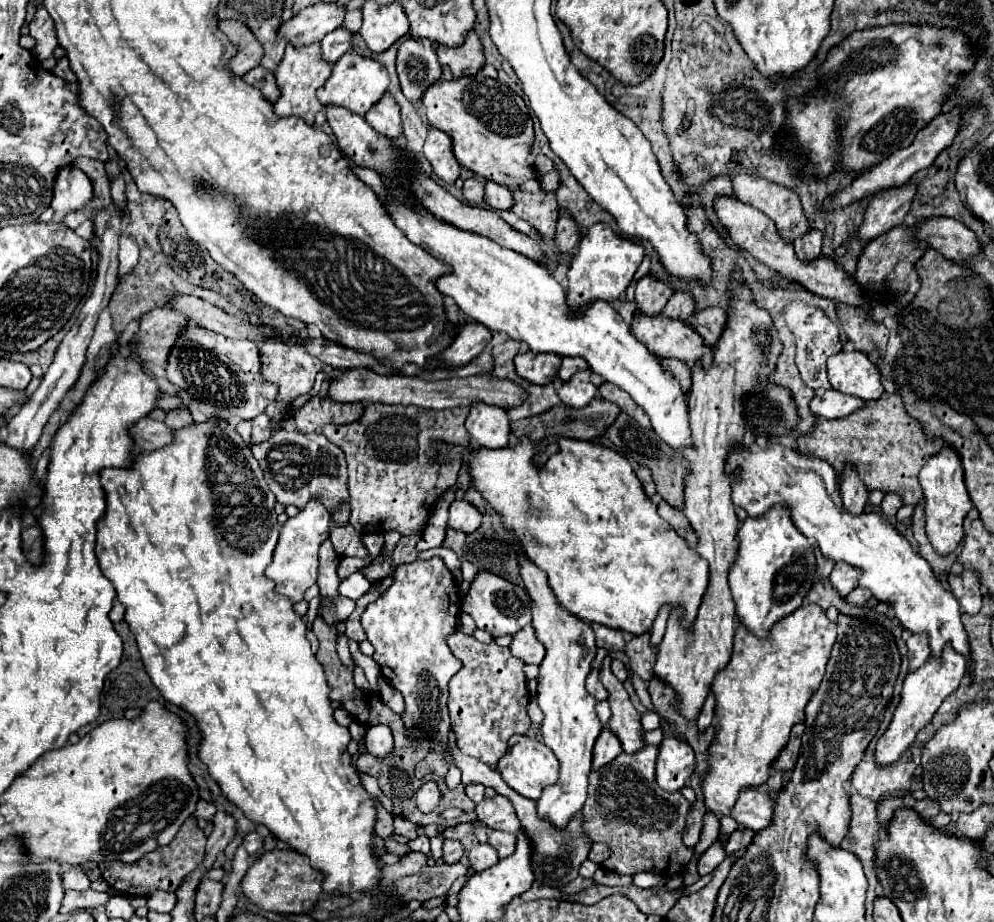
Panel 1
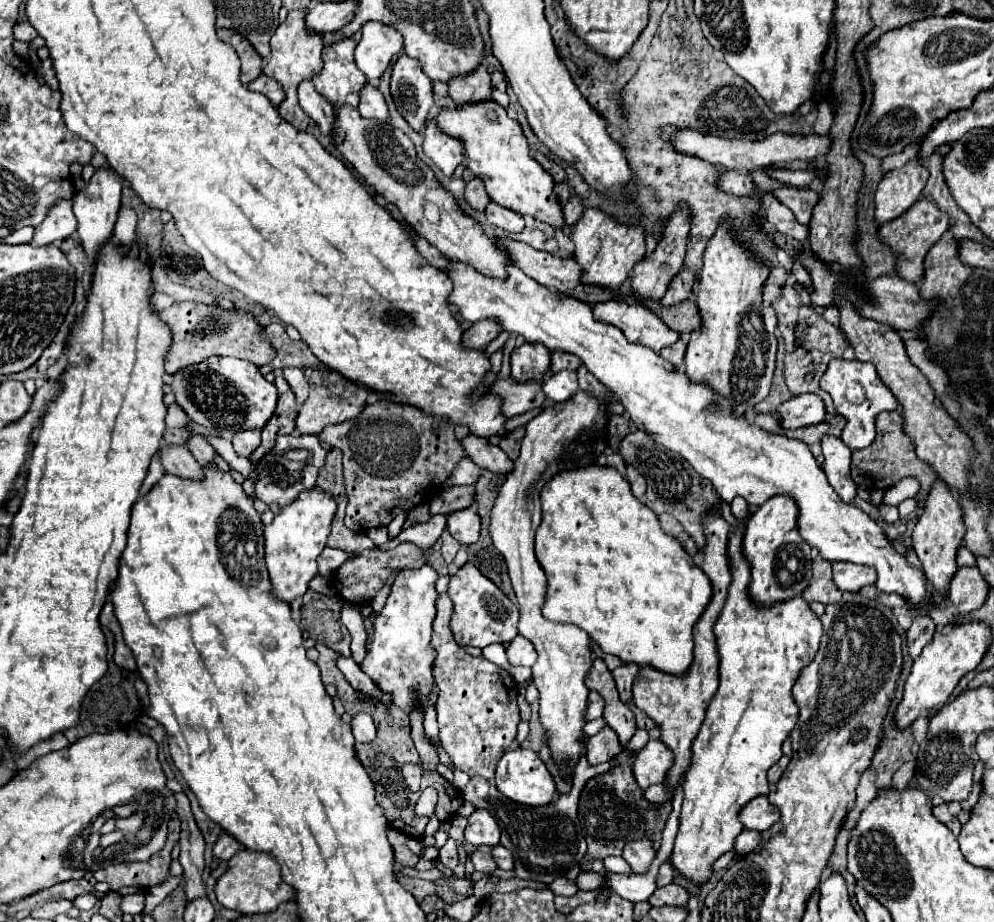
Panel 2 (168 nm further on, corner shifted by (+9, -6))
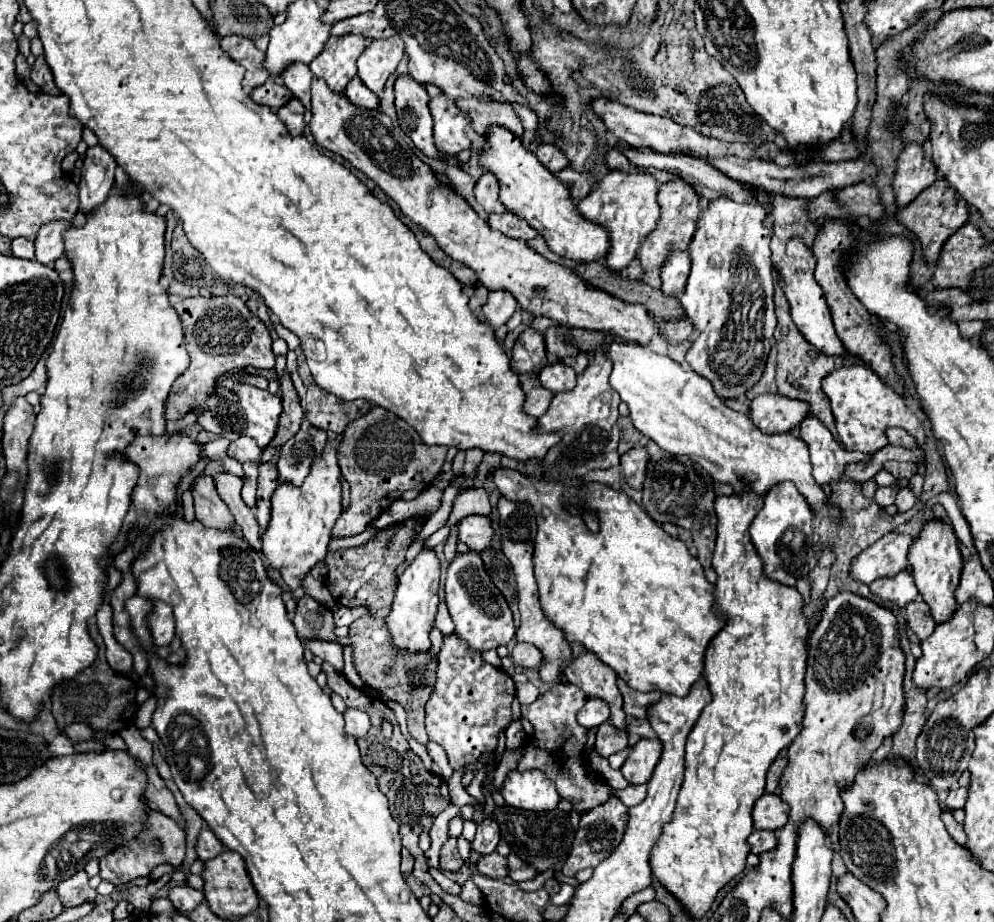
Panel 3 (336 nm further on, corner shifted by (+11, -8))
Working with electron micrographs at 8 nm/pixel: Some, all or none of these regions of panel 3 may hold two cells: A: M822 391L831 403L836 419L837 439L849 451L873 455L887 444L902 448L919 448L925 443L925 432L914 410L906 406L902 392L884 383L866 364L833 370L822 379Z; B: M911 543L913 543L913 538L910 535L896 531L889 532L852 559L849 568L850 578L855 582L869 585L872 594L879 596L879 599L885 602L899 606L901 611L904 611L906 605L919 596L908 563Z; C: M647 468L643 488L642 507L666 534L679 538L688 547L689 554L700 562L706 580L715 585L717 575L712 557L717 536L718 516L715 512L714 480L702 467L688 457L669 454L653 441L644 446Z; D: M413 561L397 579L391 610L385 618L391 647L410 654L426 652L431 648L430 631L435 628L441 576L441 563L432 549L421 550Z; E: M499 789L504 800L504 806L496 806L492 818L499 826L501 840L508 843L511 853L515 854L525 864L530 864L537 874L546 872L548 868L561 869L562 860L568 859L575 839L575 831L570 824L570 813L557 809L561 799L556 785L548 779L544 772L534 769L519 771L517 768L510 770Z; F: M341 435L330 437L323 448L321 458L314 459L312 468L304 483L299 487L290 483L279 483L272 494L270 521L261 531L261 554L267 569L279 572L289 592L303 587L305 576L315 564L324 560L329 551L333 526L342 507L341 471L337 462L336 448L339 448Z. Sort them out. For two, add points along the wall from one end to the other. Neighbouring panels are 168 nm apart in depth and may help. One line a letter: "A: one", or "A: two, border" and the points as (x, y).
A: two, border (888, 443), (884, 432), (891, 426), (899, 426), (903, 427), (919, 446)
B: two, border (909, 569), (904, 569), (896, 575), (878, 577), (869, 585)
C: two, border (661, 525), (665, 522), (671, 522), (684, 527), (690, 533), (696, 550), (696, 556)
D: one
E: two, border (505, 804), (536, 811), (556, 809)
F: one

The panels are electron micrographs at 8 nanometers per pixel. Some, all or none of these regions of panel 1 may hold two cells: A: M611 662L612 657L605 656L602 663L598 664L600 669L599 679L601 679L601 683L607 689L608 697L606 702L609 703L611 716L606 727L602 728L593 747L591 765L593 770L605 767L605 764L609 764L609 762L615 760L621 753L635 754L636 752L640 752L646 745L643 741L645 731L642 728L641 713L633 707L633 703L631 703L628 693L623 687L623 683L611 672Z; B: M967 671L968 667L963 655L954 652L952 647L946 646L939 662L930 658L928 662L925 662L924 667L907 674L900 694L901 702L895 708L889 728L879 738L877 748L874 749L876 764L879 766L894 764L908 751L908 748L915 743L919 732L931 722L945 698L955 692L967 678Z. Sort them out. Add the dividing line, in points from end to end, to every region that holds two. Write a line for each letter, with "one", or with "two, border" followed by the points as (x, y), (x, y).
A: two, border (605, 727), (616, 737), (622, 752)
B: one

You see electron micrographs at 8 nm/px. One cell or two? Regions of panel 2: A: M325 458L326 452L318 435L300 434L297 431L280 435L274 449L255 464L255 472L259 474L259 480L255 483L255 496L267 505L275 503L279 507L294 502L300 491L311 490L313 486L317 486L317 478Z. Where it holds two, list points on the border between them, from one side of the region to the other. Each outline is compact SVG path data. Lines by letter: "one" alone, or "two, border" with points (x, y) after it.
A: one

